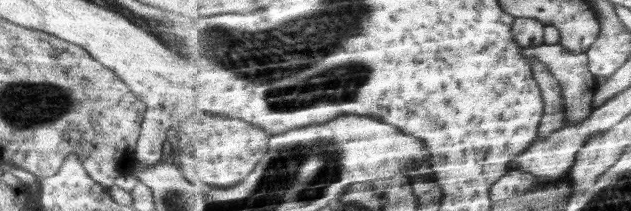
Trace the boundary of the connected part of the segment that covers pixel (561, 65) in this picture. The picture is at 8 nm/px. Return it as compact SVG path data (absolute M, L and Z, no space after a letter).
M544 44L538 47L526 47L524 54L530 58L532 65L536 65L536 60L540 60L548 66L548 70L560 80L564 88L564 100L566 100L565 125L574 126L582 124L586 118L592 116L592 99L598 93L597 75L589 67L589 55L587 52L573 52L566 49L562 44Z

